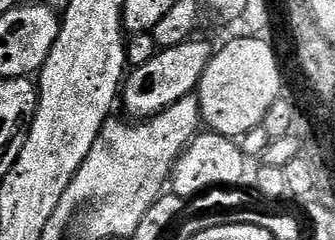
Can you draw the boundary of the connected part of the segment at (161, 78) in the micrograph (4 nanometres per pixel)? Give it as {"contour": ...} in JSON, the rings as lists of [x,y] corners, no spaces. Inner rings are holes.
{"contour":[[[192,39],[172,49],[155,54],[145,67],[131,69],[121,89],[121,105],[128,109],[135,119],[146,119],[165,111],[173,103],[192,96],[199,88],[199,81],[205,75],[213,56],[213,48],[207,41]]]}

